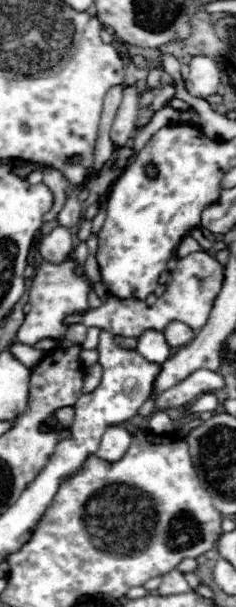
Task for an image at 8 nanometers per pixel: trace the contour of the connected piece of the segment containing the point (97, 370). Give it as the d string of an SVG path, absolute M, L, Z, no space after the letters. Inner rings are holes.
M95 363L93 367L89 367L87 375L85 375L85 381L83 381L83 393L95 391L97 385L101 383L101 377L103 377L103 367L99 363Z

